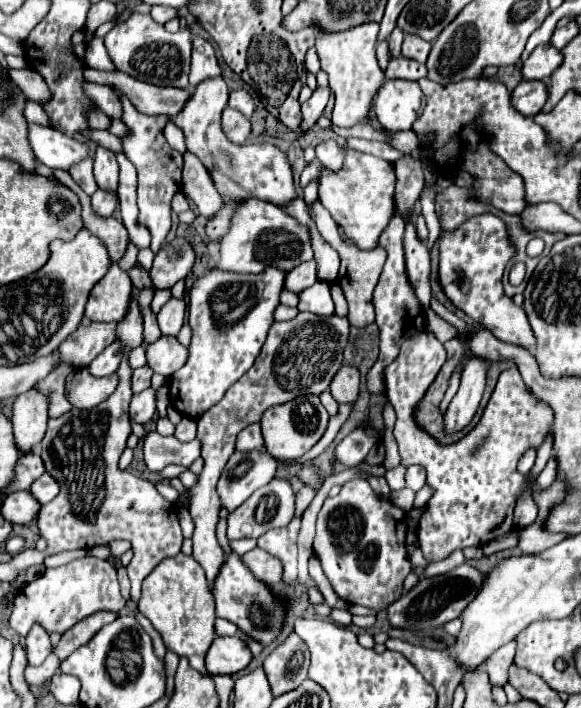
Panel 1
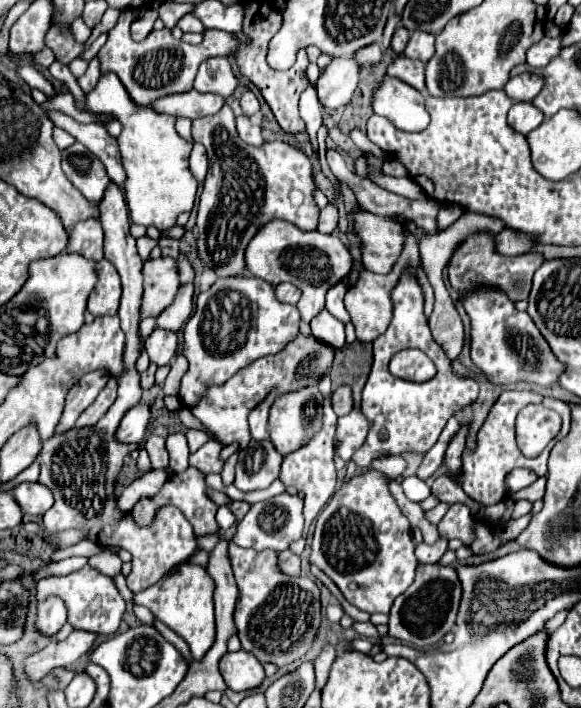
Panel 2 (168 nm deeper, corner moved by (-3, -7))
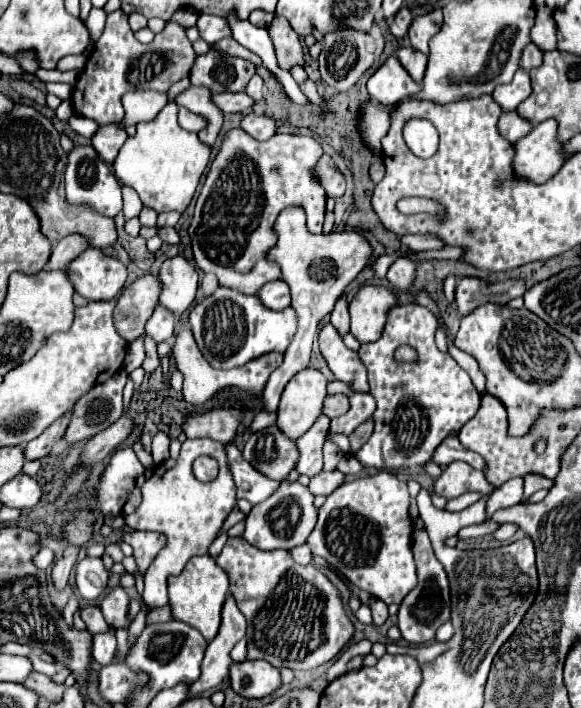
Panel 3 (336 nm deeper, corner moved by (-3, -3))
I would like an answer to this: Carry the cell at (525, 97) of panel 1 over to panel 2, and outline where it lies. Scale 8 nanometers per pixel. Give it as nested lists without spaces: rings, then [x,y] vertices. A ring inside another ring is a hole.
[[[513,104],[507,116],[507,124],[519,132],[519,134],[529,134],[543,122],[543,112],[535,110],[533,104]]]

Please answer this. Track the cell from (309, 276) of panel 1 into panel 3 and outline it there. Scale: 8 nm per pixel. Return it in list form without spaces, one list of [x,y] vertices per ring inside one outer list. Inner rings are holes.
[[[283,280],[267,282],[257,294],[259,294],[261,302],[271,310],[283,310],[291,304],[291,290],[287,288],[287,284]]]

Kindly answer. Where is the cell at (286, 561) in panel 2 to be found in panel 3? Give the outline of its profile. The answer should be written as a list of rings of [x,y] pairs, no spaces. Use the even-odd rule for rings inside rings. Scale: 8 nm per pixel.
[[[307,544],[293,548],[293,550],[291,550],[291,556],[293,556],[293,560],[295,560],[297,564],[301,564],[301,566],[309,564],[309,562],[311,562],[311,558],[313,558],[313,556],[311,556],[311,550],[309,550],[309,546],[307,546]]]

